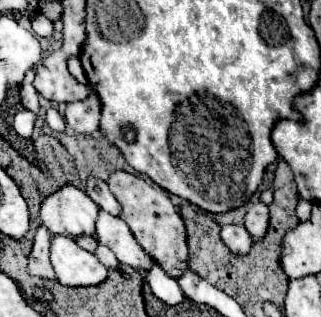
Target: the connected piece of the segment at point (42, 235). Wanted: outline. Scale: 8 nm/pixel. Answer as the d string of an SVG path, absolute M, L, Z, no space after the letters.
M39 227L35 231L35 241L33 241L33 249L29 253L29 273L37 275L37 277L45 277L45 279L55 279L53 267L49 263L49 245L51 245L51 235L47 233L45 227Z

